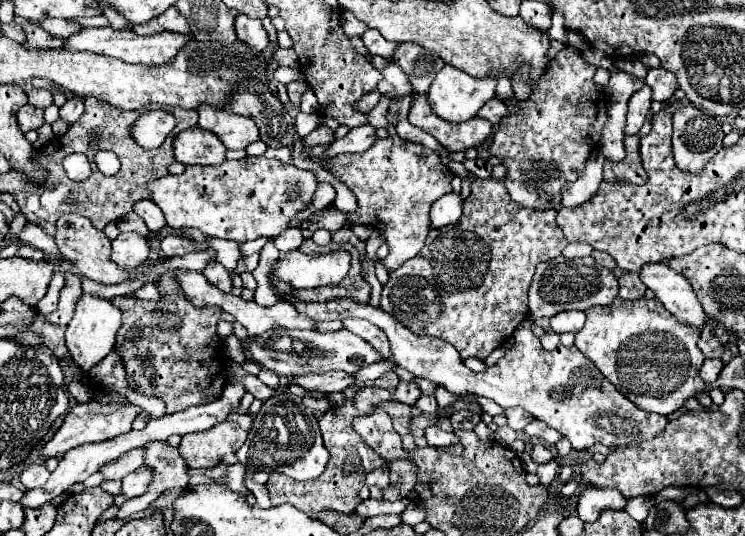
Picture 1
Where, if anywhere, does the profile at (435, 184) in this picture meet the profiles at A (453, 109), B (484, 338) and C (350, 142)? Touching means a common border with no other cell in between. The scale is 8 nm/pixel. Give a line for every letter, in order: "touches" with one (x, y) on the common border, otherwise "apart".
A: apart
B: touches (414, 255)
C: touches (354, 152)

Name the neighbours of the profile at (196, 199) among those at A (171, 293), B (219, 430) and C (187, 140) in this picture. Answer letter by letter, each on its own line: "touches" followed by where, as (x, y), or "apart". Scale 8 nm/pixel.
A: apart
B: apart
C: touches (206, 164)

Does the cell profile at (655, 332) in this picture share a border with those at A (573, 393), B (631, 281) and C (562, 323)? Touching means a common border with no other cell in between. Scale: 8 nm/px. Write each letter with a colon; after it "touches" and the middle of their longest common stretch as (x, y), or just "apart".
A: touches (615, 385)
B: touches (630, 299)
C: touches (584, 323)

